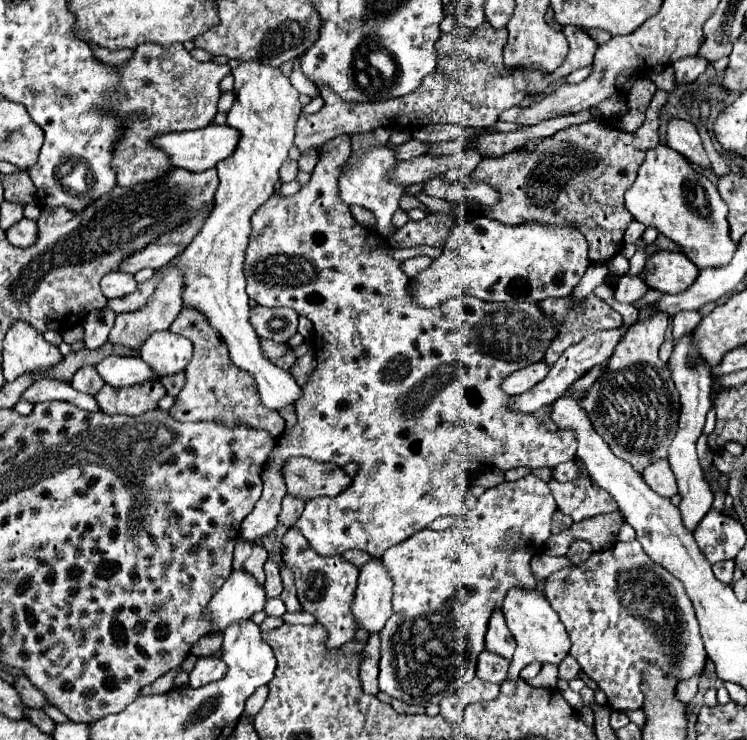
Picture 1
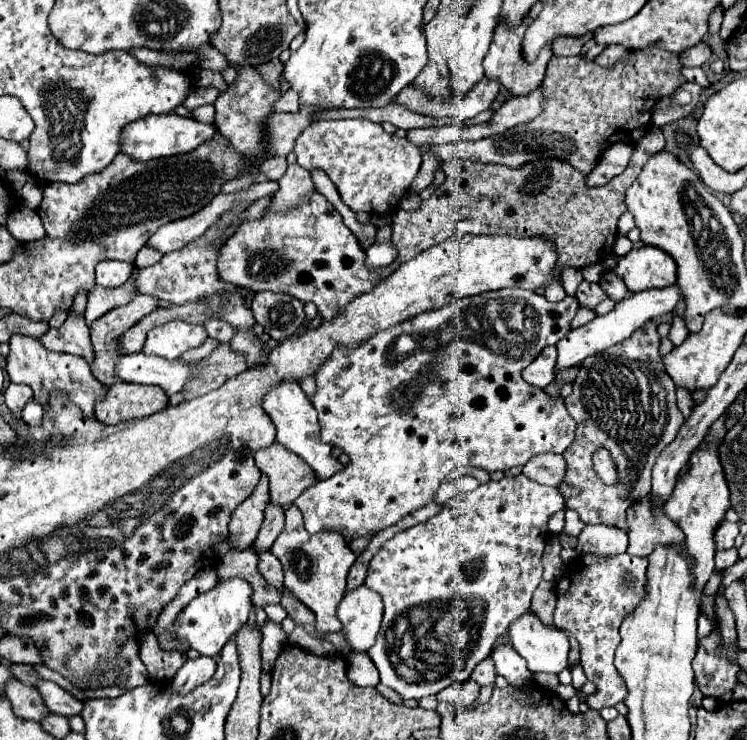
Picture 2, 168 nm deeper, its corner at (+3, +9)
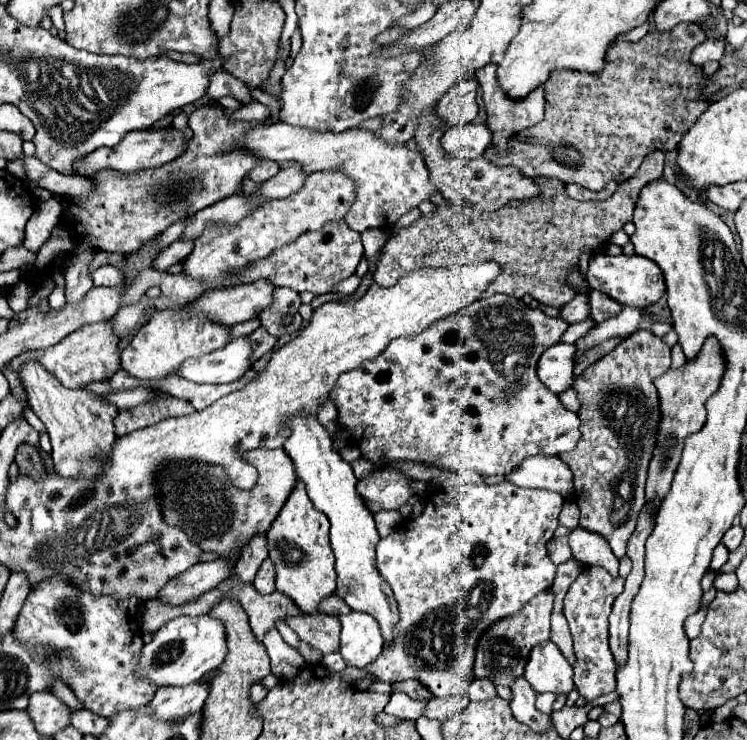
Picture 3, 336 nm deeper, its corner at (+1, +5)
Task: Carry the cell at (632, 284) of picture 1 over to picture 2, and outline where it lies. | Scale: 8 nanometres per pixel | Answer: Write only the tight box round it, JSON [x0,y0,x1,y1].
[577,281,607,307]

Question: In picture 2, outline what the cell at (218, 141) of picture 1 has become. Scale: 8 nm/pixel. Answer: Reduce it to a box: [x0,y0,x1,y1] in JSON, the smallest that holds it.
[121,113,217,161]

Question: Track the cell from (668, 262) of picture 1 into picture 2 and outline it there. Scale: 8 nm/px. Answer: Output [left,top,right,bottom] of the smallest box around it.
[615,245,677,291]

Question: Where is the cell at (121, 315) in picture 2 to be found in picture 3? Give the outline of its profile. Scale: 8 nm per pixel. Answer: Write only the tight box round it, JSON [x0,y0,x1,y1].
[9,321,121,389]

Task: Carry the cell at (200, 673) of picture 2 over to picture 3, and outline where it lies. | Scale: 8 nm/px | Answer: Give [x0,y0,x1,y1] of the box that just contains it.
[149,681,207,721]

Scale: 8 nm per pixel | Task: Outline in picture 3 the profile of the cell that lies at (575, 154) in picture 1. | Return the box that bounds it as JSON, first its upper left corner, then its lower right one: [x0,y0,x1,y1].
[373,151,665,309]

